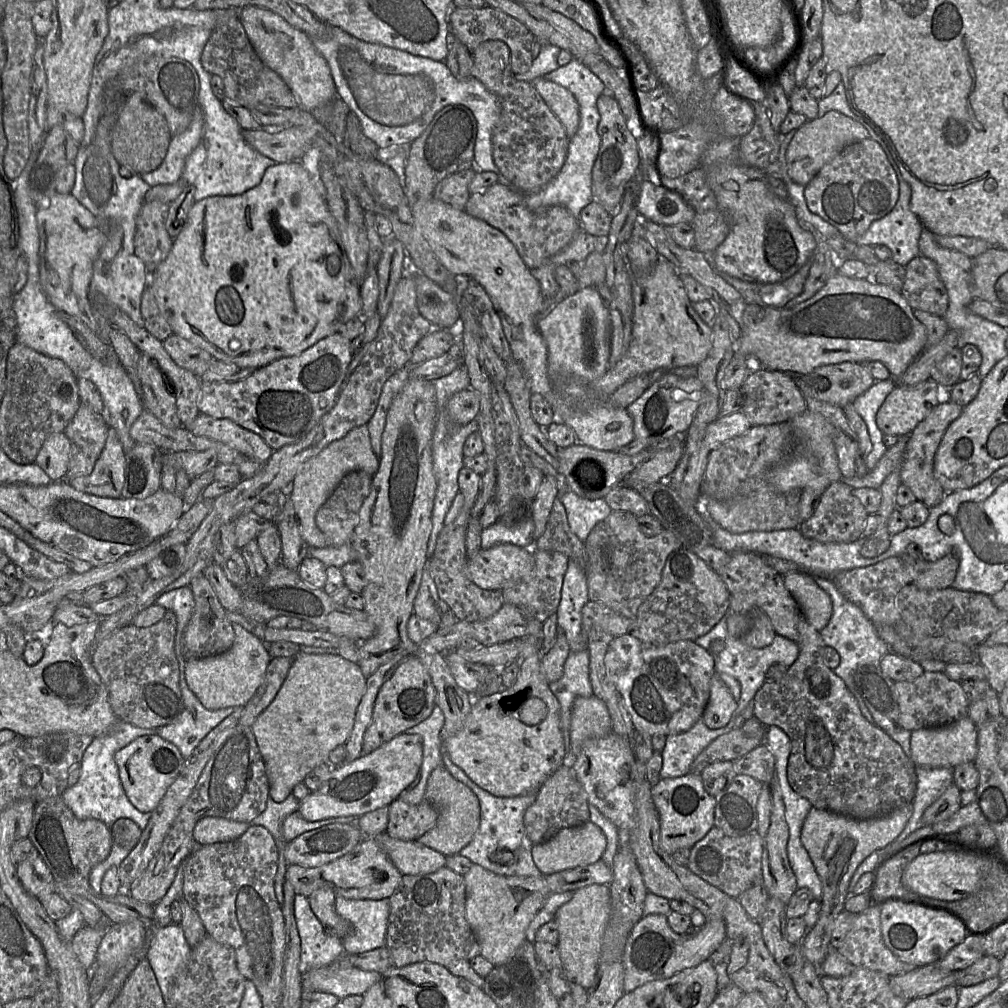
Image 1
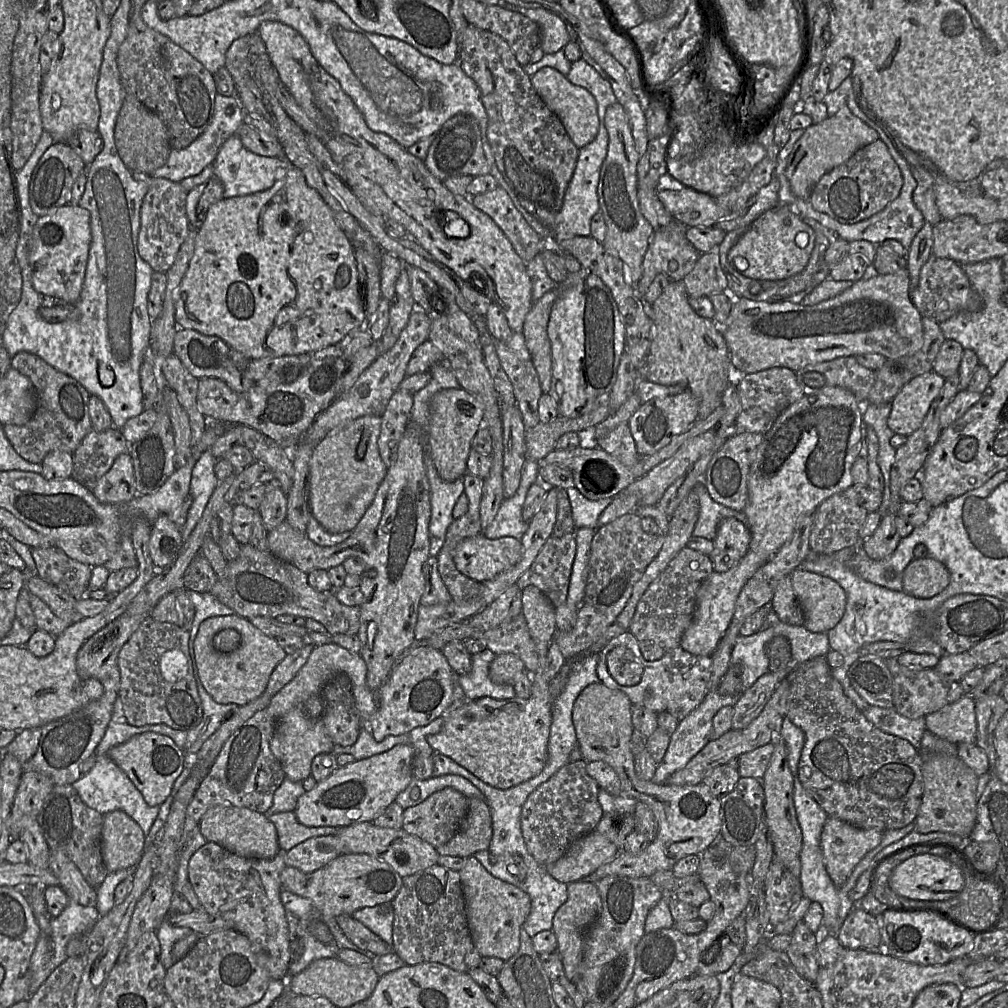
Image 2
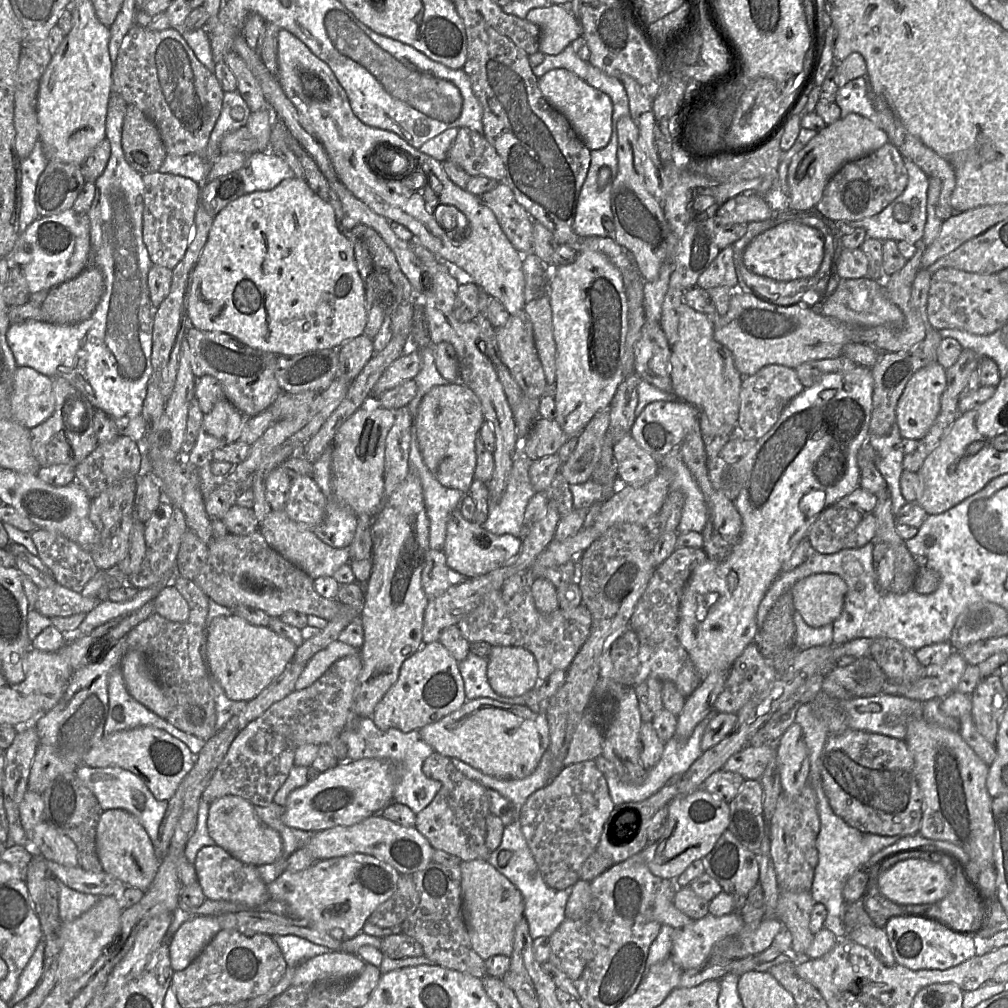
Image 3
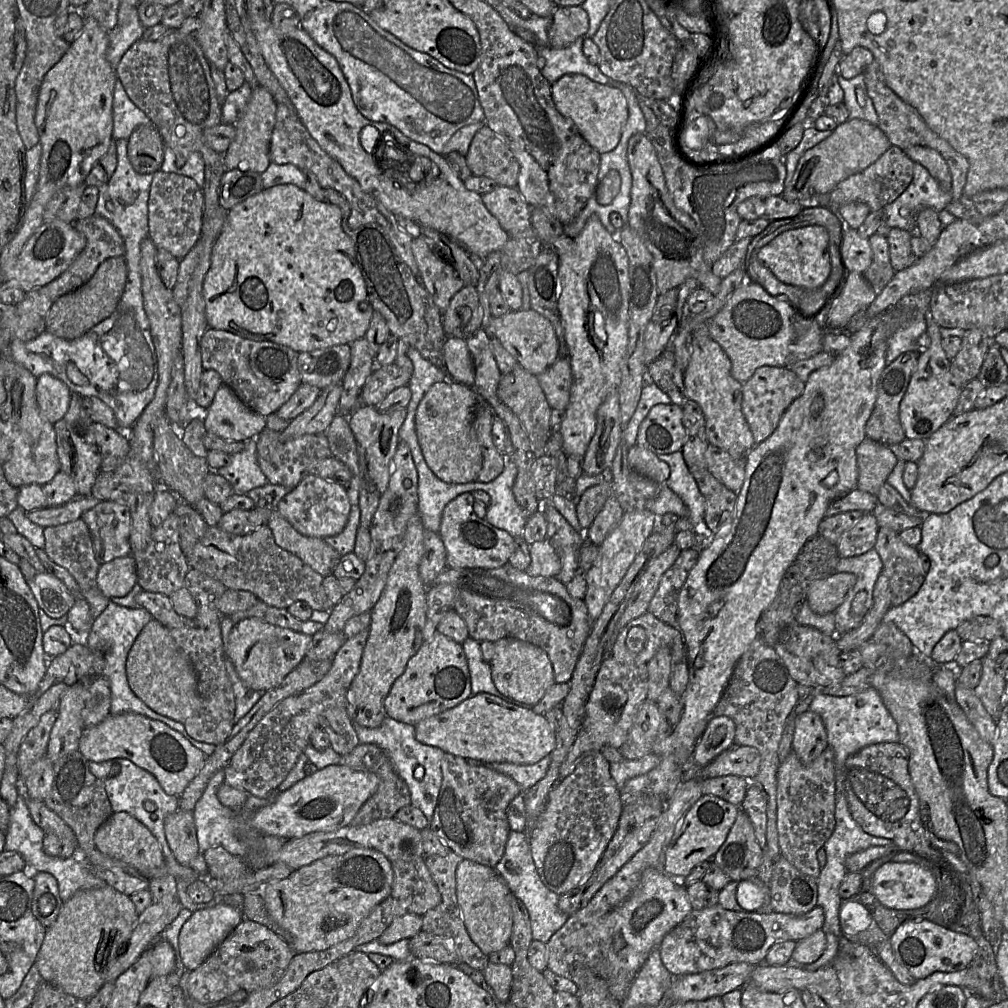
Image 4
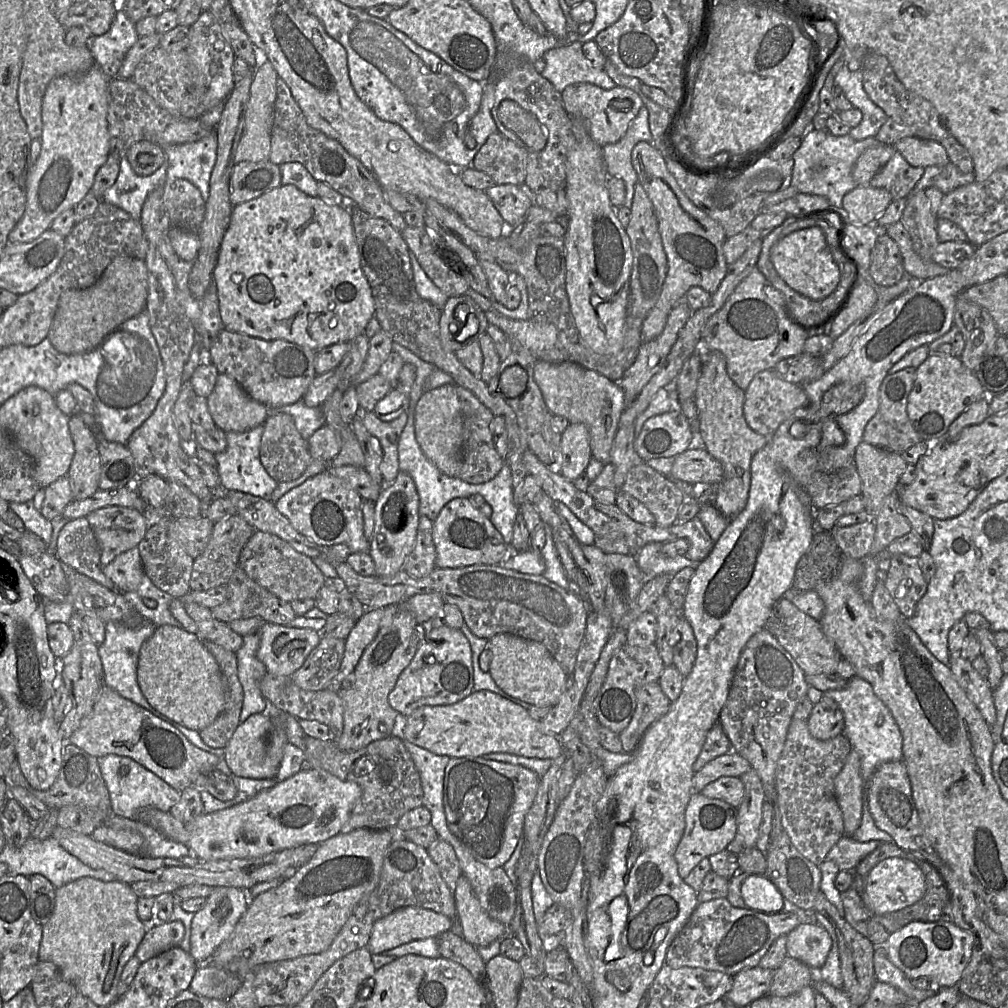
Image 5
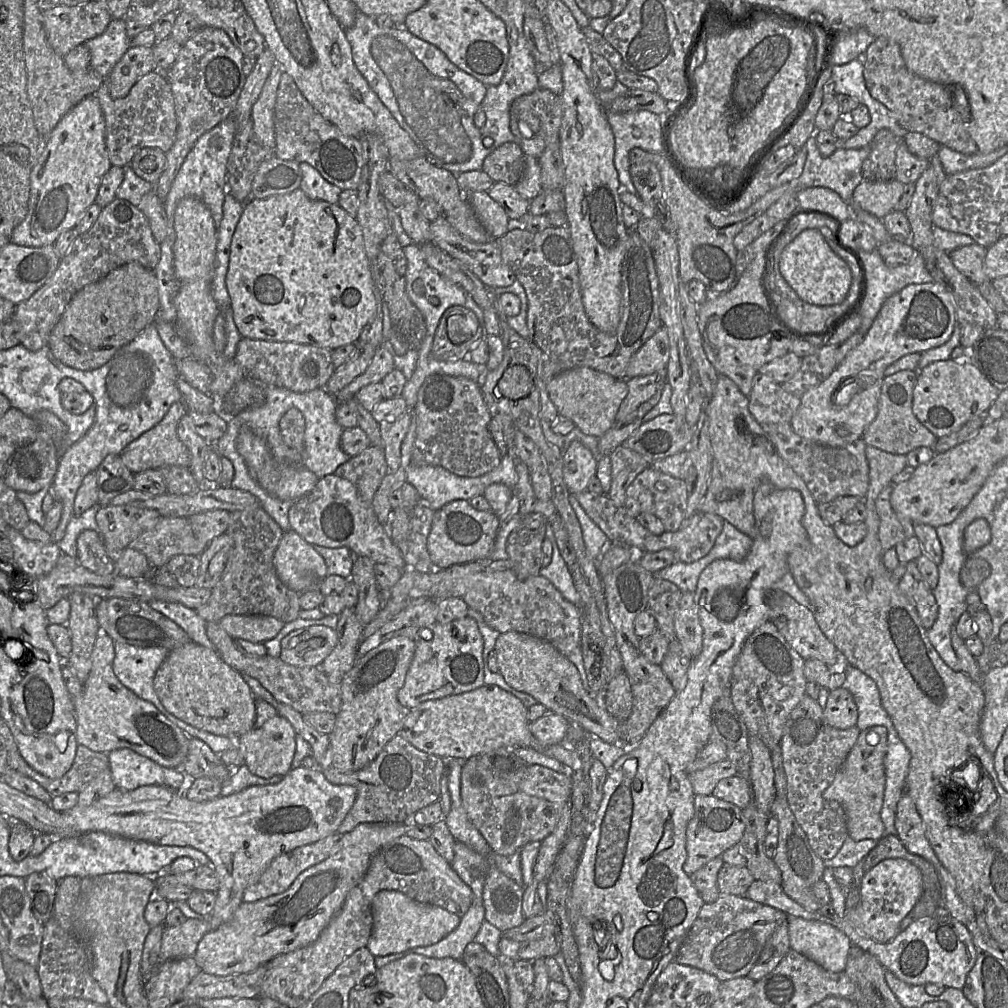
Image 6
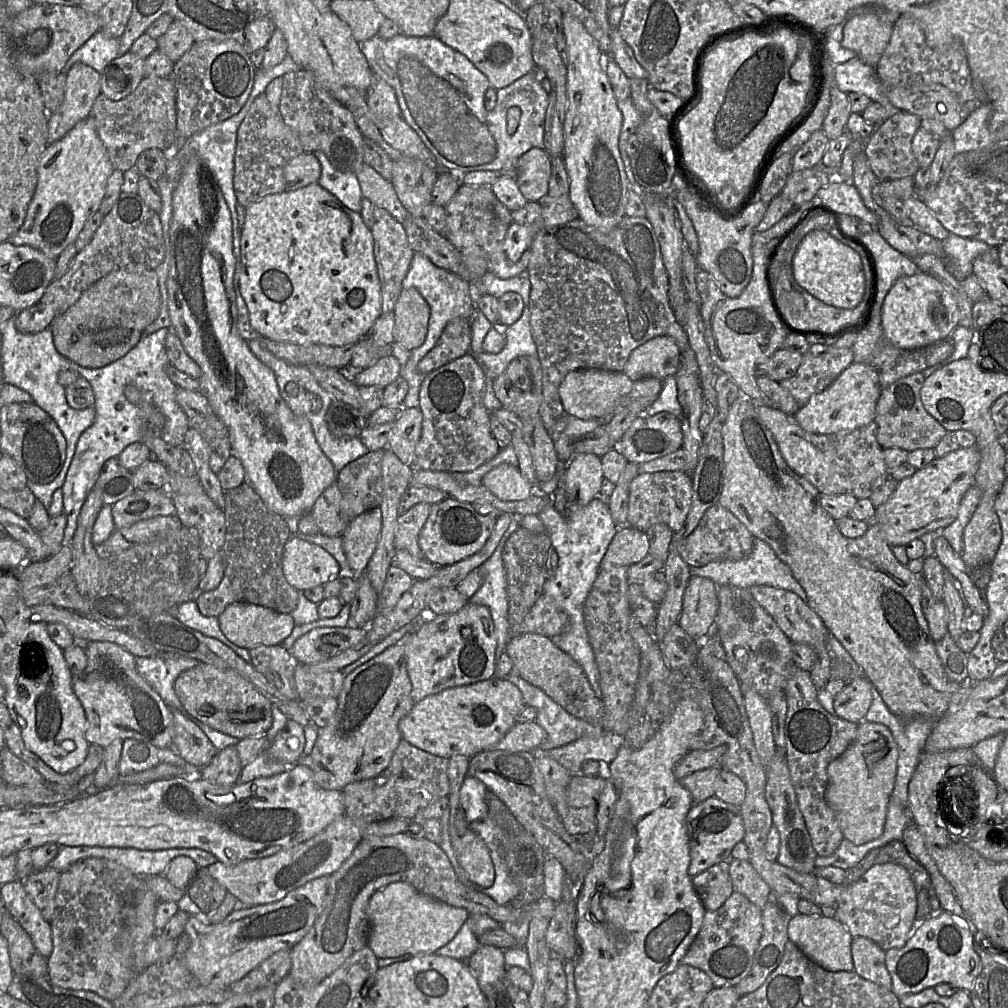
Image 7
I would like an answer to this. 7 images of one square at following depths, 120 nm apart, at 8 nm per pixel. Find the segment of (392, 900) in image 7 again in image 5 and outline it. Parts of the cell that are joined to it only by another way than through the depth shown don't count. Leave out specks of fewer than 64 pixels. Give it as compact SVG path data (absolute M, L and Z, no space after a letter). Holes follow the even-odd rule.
M404 907L375 922L367 949L371 955L379 955L412 941L436 938L452 926L453 919L446 915Z

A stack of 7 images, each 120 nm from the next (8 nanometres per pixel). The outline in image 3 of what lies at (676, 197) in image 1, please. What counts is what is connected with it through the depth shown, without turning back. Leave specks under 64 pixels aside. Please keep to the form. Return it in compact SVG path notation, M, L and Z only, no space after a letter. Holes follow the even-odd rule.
M743 193L720 206L716 213L716 224L748 224L766 220L773 214L774 211L762 195Z

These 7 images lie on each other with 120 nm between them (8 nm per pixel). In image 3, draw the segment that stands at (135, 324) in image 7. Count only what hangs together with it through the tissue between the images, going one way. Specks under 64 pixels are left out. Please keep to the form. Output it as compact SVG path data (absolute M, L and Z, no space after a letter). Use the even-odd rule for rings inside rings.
M89 264L78 276L51 288L41 304L45 321L70 325L90 317L104 291L100 269Z

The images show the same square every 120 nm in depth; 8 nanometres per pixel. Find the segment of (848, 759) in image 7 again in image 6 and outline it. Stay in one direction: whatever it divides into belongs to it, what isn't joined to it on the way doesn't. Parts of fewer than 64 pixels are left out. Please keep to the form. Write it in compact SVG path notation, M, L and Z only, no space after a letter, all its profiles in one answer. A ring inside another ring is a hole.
M873 726L861 731L833 782L824 791L825 799L836 801L843 807L848 836L856 842L865 839L879 841L886 835L881 819L886 787L884 766L886 752L887 729L884 726Z

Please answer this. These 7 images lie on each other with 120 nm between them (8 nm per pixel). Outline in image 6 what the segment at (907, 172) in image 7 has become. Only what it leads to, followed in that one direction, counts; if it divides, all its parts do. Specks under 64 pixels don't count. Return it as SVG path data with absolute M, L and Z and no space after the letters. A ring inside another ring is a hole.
M882 129L873 138L871 151L862 164L864 180L891 180L895 178L896 150L902 142L891 131Z

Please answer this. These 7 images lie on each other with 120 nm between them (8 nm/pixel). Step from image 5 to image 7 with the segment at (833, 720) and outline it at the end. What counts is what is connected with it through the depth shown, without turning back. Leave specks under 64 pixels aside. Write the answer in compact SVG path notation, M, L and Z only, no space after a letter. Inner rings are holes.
M856 677L832 698L833 714L852 722L864 721L873 698L874 685L867 677Z

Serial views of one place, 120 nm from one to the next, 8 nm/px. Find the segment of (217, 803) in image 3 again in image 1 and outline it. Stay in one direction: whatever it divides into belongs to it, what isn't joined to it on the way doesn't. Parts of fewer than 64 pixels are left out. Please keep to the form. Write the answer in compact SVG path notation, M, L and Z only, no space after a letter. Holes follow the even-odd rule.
M205 817L194 827L193 836L197 843L211 845L229 842L239 838L250 823L238 822L219 817Z

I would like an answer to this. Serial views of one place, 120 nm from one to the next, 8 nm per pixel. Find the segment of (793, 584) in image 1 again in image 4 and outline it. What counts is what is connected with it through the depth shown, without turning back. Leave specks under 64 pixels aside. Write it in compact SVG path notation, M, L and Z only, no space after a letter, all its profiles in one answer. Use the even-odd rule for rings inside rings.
M836 571L809 585L806 602L816 614L834 612L855 582L856 576L853 573Z

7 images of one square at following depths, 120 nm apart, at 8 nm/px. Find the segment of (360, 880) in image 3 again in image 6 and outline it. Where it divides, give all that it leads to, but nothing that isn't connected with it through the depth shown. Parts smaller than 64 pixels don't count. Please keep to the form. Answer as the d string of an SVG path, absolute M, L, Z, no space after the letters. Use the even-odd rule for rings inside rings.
M403 822L359 824L352 831L341 835L327 859L304 870L286 891L255 902L242 902L229 921L209 931L199 941L193 958L201 972L215 976L248 973L278 955L313 943L341 909L349 891L364 876L374 854L387 843L405 835L405 832Z

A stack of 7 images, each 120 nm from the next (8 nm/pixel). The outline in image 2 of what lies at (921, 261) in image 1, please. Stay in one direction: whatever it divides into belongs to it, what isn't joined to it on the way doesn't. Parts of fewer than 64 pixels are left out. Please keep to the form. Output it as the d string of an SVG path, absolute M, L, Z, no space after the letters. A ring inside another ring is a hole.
M932 254L920 271L918 285L910 292L910 298L923 317L941 323L959 312L975 312L982 306L982 300L972 288L961 264L948 258Z

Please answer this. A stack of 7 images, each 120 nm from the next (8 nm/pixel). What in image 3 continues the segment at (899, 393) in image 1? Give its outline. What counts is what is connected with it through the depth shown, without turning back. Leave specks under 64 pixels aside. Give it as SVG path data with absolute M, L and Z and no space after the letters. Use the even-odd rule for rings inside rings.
M937 361L912 375L896 405L896 423L902 438L920 440L928 433L939 415L945 388L946 369Z

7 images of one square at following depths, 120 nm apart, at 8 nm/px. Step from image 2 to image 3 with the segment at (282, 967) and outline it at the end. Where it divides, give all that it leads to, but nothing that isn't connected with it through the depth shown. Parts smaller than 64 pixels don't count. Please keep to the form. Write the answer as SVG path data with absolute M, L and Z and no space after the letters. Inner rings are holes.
M218 845L201 848L194 868L206 899L239 902L251 907L259 907L270 900L267 884L260 878L257 868L242 863Z

